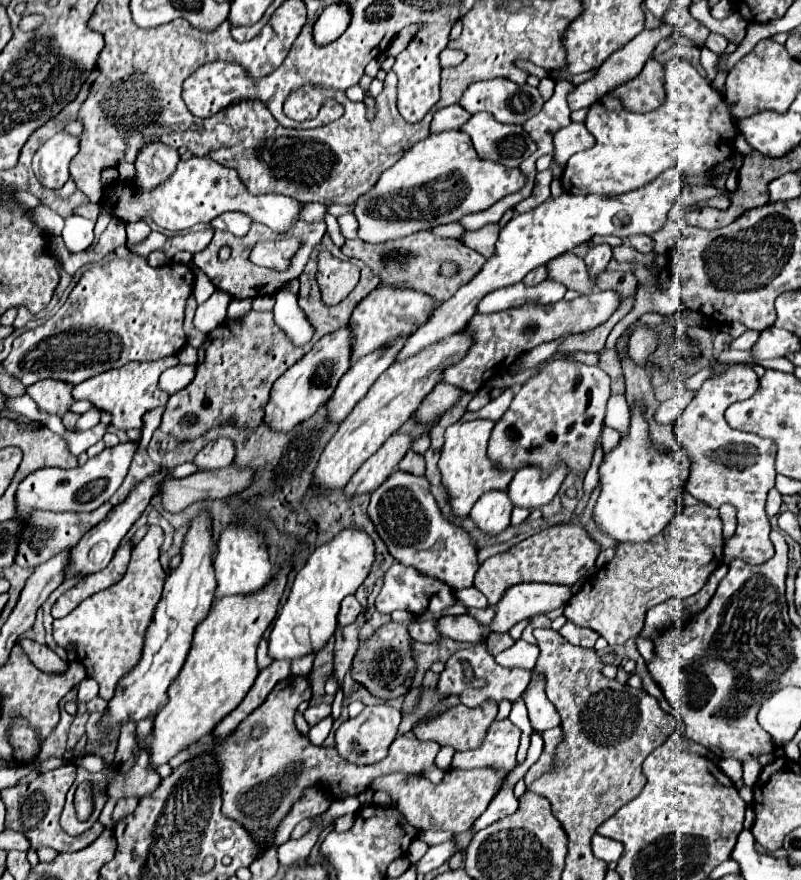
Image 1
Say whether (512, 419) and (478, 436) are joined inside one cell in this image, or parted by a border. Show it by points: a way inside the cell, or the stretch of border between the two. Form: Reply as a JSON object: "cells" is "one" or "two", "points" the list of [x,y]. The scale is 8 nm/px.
{"cells":"two","points":[[495,423],[495,427],[491,432],[491,437],[487,446],[488,457],[499,468],[501,468],[501,470],[517,470]]}

